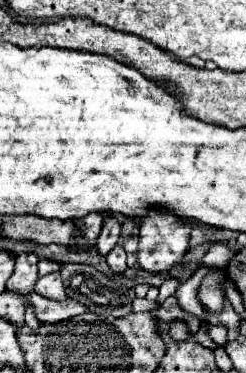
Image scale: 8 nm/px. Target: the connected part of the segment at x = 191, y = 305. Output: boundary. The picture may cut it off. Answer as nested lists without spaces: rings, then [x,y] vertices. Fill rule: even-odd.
[[[201,266],[189,280],[185,280],[179,290],[177,290],[177,300],[179,300],[179,306],[191,314],[195,314],[197,318],[201,318],[201,312],[203,312],[203,306],[197,298],[197,290],[201,288],[201,282],[207,274],[211,272],[221,272],[221,268],[217,266]]]

